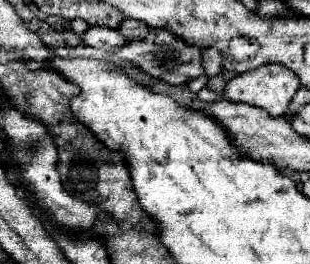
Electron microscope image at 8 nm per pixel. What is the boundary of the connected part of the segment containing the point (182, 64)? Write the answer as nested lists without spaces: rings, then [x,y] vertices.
[[[149,29],[147,37],[143,39],[131,39],[123,49],[113,49],[113,55],[133,63],[135,67],[141,67],[143,73],[151,75],[153,79],[159,79],[167,85],[183,85],[189,83],[191,79],[203,75],[203,59],[201,53],[207,51],[207,47],[199,45],[189,45],[187,41],[181,41],[167,29]]]

